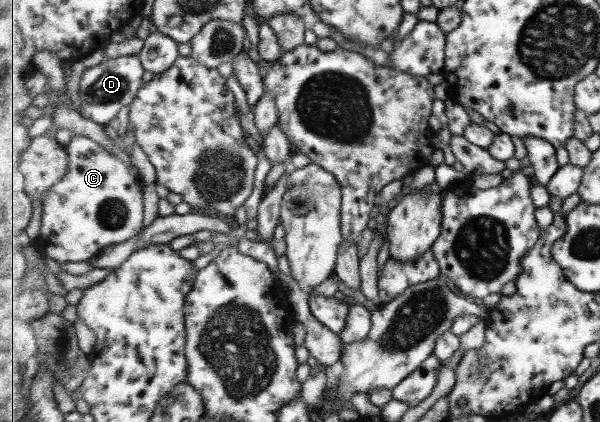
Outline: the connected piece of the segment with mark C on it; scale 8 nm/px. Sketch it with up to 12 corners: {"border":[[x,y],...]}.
{"border":[[74,135],[29,251],[90,261],[144,226],[133,169]]}

